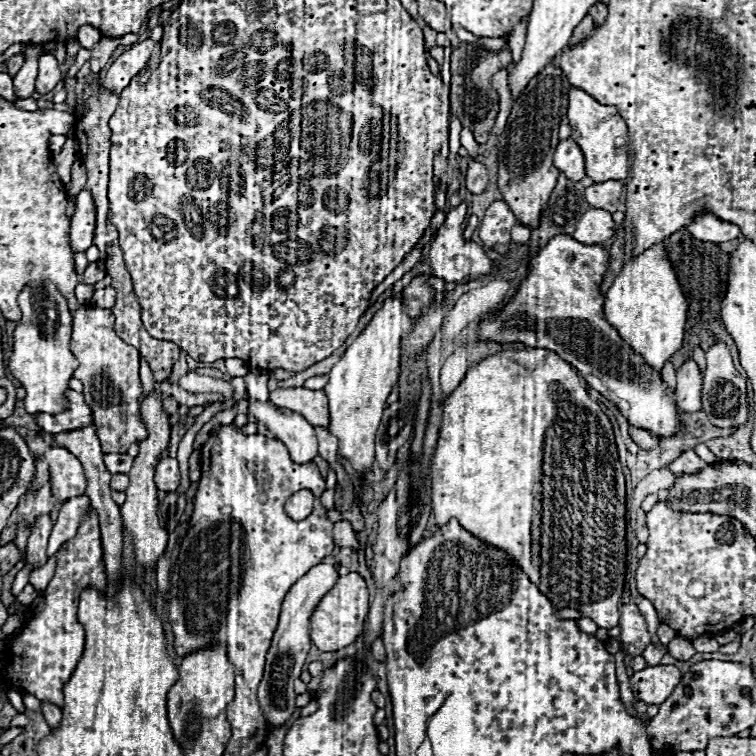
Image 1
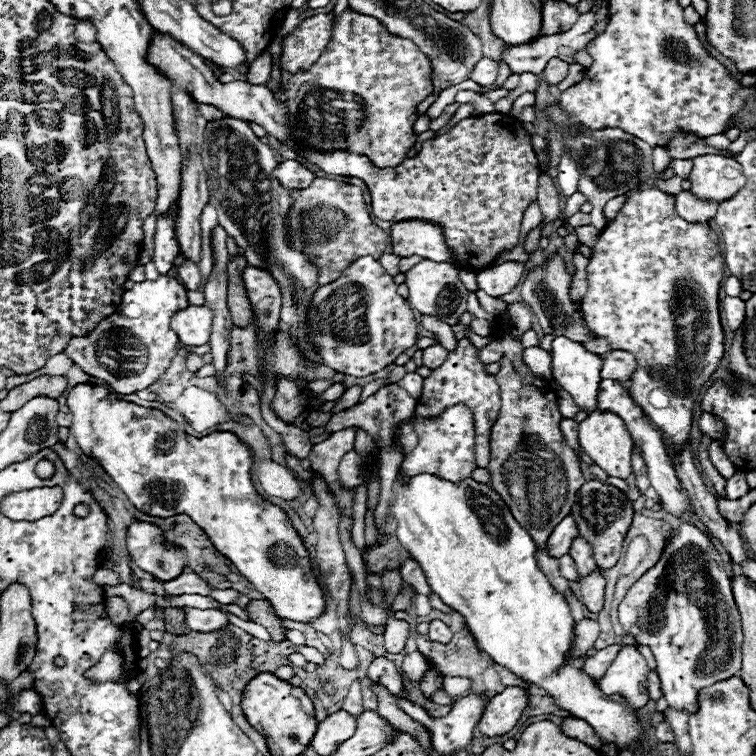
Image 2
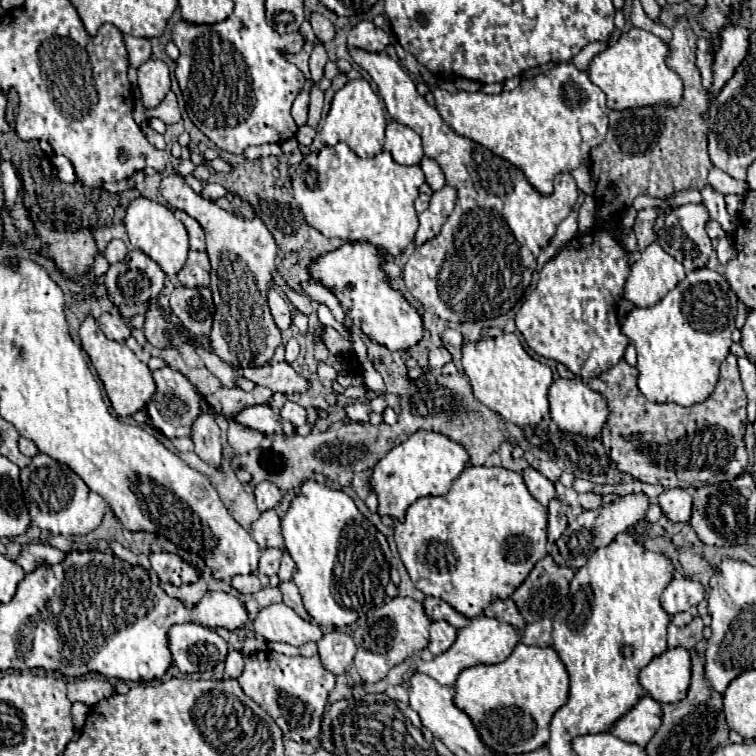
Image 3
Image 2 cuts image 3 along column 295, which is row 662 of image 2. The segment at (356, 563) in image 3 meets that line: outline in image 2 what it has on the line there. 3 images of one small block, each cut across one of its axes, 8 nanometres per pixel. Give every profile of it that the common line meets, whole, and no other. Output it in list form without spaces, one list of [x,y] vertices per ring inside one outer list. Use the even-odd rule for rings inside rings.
[[[418,474],[410,476],[404,486],[396,482],[392,490],[394,500],[388,512],[396,520],[396,538],[400,546],[404,546],[420,564],[432,592],[466,618],[466,626],[474,634],[478,648],[494,662],[510,668],[518,678],[546,690],[556,700],[558,708],[568,710],[574,718],[586,720],[600,734],[604,744],[616,742],[620,748],[626,744],[638,748],[640,736],[644,734],[638,714],[628,710],[628,704],[620,696],[604,696],[598,684],[580,672],[584,658],[560,668],[564,652],[574,638],[574,620],[564,598],[554,592],[548,578],[538,568],[536,544],[514,520],[506,502],[490,486],[472,478],[450,482],[432,474]]]

